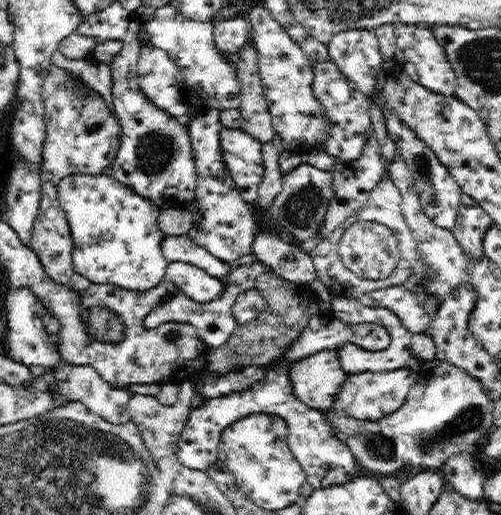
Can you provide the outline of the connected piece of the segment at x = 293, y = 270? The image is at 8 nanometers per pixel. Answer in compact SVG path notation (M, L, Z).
M261 233L256 235L252 254L266 267L271 267L289 282L307 282L318 280L313 266L313 260L306 248L290 242L281 235Z

